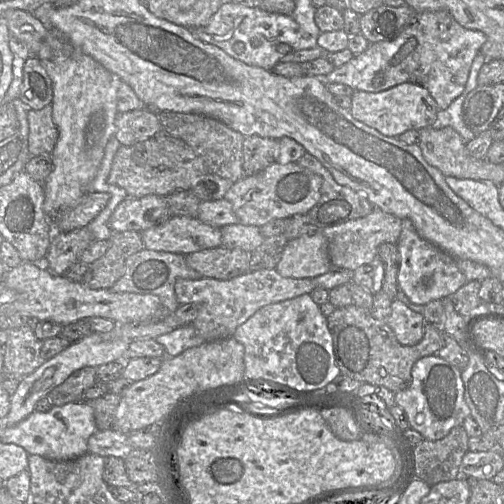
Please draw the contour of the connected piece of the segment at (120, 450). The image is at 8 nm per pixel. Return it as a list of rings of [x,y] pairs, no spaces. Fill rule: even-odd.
[[[97,430],[87,442],[88,453],[102,457],[115,456],[125,459],[134,449],[131,445],[128,433],[118,430]]]

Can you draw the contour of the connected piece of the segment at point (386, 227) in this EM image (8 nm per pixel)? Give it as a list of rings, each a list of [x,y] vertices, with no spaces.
[[[374,208],[365,217],[325,228],[322,230],[322,233],[328,241],[328,255],[331,264],[354,271],[360,266],[375,260],[381,244],[397,244],[401,230],[401,219],[378,208]]]

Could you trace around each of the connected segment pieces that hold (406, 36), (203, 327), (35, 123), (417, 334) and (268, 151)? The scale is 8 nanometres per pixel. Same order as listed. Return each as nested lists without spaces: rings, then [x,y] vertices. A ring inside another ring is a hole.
[[[448,11],[418,12],[416,20],[396,39],[371,43],[364,52],[335,68],[323,80],[326,85],[341,83],[355,91],[372,93],[412,82],[427,88],[439,110],[443,110],[464,92],[472,63],[486,42],[485,33],[464,28]]]
[[[275,269],[247,272],[229,280],[202,277],[197,280],[177,279],[174,290],[179,304],[198,305],[198,314],[191,325],[205,341],[231,337],[235,329],[246,322],[260,308],[292,299],[314,290],[312,278],[287,278]]]
[[[47,105],[40,110],[30,109],[27,118],[29,155],[51,154],[58,139],[58,130],[52,118],[52,106]]]
[[[398,299],[391,303],[391,313],[387,324],[393,330],[400,344],[413,346],[418,344],[424,336],[425,319]]]
[[[260,136],[245,137],[243,142],[244,175],[254,175],[277,161],[279,140]]]

